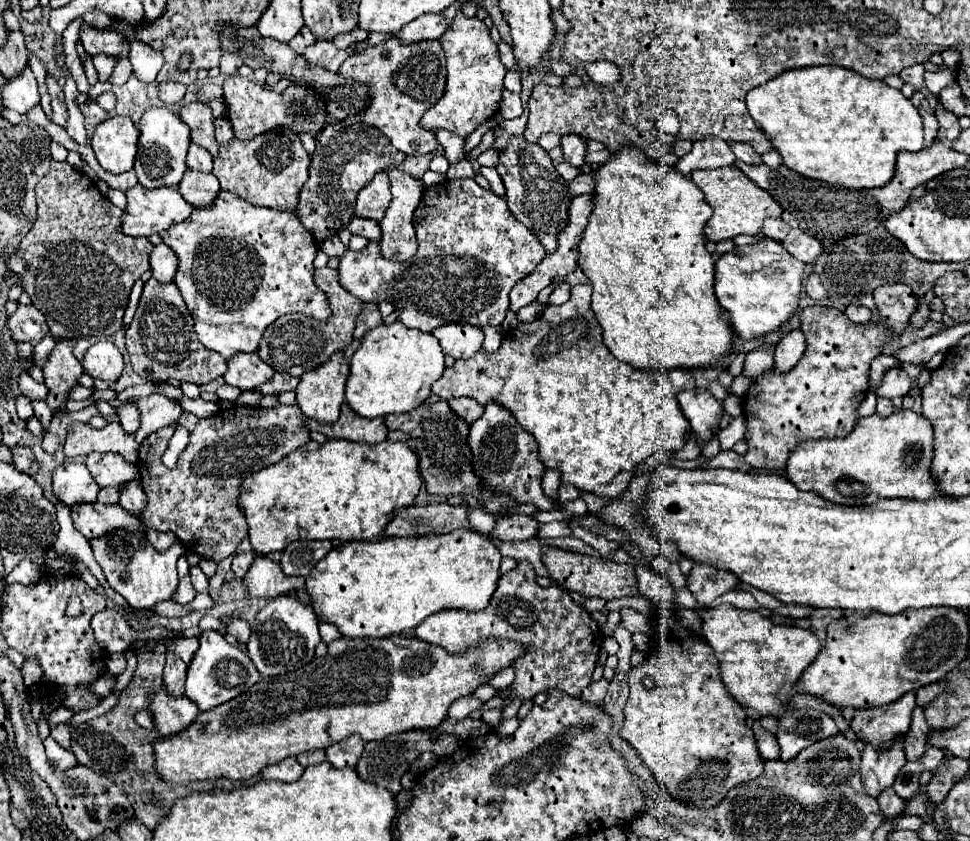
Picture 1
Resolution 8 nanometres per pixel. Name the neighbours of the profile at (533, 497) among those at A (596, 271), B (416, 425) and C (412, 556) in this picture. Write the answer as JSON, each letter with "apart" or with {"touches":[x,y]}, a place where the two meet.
{"A":"apart","B":{"touches":[480,477]},"C":"apart"}

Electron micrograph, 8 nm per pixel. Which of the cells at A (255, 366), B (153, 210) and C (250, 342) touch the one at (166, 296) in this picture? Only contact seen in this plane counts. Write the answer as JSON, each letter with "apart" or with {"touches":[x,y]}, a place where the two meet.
{"A":{"touches":[226,368]},"B":"apart","C":{"touches":[193,324]}}

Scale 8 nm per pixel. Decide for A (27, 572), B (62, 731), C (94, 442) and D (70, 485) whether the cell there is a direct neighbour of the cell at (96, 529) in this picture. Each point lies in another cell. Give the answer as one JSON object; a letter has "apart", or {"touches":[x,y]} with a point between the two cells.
{"A":"apart","B":"apart","C":"apart","D":{"touches":[81,502]}}

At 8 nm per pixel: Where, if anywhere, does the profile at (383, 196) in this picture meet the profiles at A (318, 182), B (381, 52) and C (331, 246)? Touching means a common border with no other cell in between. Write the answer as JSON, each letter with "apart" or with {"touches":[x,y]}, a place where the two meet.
{"A":{"touches":[363,187]},"B":"apart","C":"apart"}

